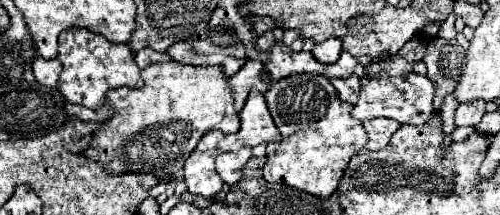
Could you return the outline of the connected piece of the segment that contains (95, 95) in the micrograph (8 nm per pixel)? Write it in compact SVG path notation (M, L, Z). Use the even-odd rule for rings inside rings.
M67 28L59 36L59 54L63 72L57 82L57 90L71 102L87 108L101 108L105 104L105 92L111 88L141 88L141 68L133 60L133 52L127 44L113 44L101 34L93 34L85 28Z

